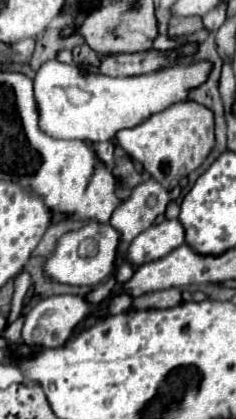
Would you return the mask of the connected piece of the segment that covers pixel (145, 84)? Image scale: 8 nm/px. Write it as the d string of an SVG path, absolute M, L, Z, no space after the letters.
M57 60L45 62L35 76L35 98L41 114L41 130L53 138L83 140L89 144L113 140L119 130L139 126L153 114L169 108L171 104L189 100L193 88L207 82L213 64L199 60L191 64L175 64L153 74L111 78L101 74L81 76L77 66L61 64Z

